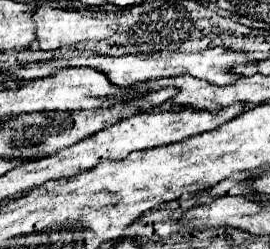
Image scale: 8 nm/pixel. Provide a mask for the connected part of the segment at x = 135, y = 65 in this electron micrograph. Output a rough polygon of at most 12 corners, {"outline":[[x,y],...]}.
{"outline":[[228,47],[198,53],[58,55],[16,71],[38,79],[50,69],[94,67],[120,87],[192,75],[234,85],[232,69],[254,59]]}

